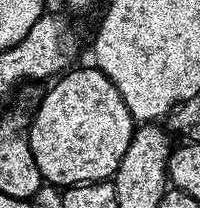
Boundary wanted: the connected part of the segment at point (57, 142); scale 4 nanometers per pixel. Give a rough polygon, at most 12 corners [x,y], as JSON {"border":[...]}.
{"border":[[72,68],[26,131],[41,179],[111,179],[134,133],[98,68]]}

